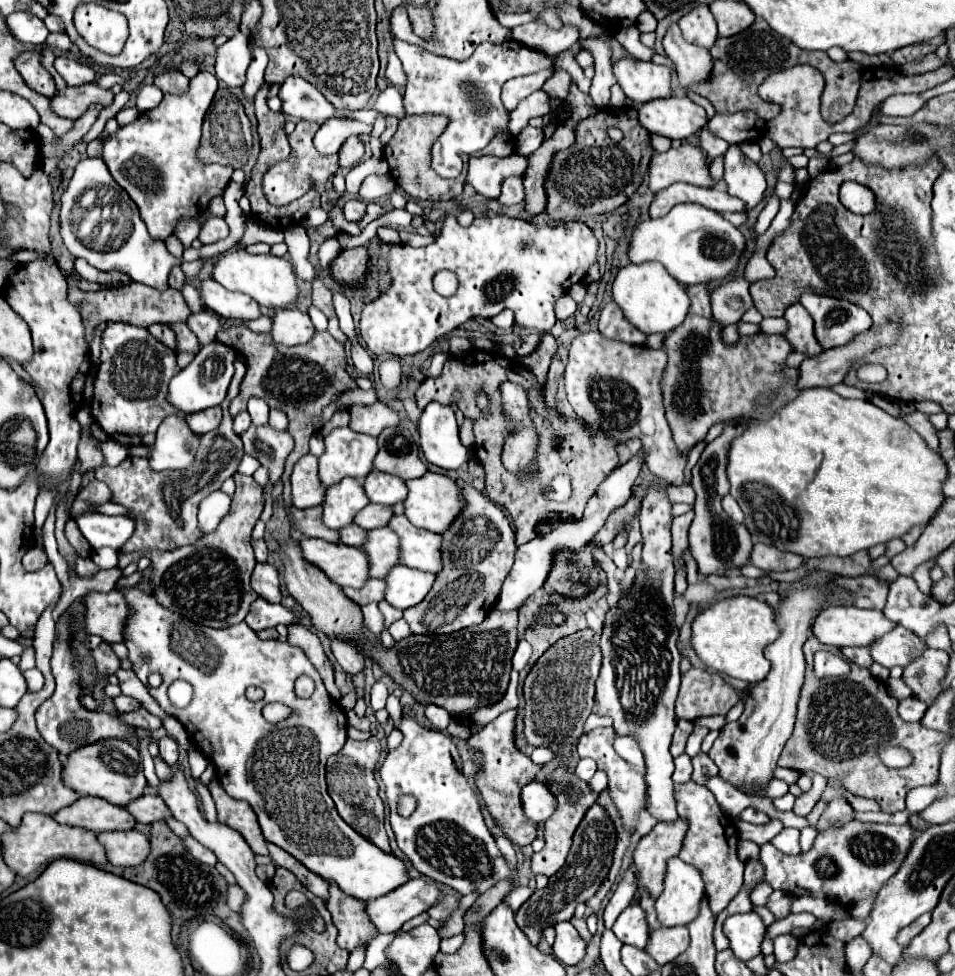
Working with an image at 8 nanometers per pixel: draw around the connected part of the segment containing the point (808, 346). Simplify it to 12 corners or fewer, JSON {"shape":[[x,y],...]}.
{"shape":[[802,304],[784,314],[786,340],[796,352],[816,356],[824,348],[814,340],[812,316]]}

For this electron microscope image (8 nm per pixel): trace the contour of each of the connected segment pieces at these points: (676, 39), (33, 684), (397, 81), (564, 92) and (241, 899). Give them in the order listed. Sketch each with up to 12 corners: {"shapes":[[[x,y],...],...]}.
{"shapes":[[[678,24],[664,36],[680,88],[710,80],[710,52],[688,44]],[[38,668],[26,670],[28,690],[36,692],[44,686],[44,676]],[[396,54],[388,58],[386,78],[406,85],[406,75]],[[564,70],[544,84],[552,98],[564,100],[572,84]],[[228,886],[228,906],[238,912],[246,902],[246,892]]]}

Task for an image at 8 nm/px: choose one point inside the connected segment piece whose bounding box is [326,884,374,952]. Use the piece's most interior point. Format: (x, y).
(348, 914)

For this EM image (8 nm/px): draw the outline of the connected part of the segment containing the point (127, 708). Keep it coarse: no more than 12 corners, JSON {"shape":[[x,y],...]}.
{"shape":[[124,694],[114,698],[118,712],[132,712],[140,702]]}

